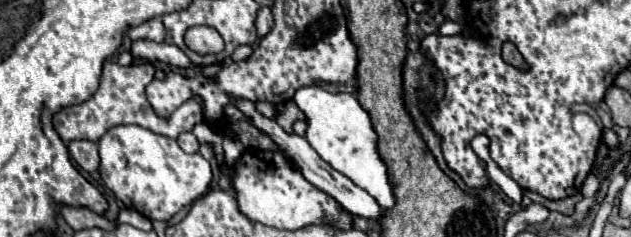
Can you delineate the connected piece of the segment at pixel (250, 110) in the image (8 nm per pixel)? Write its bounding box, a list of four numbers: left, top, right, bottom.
[235,101,383,219]

